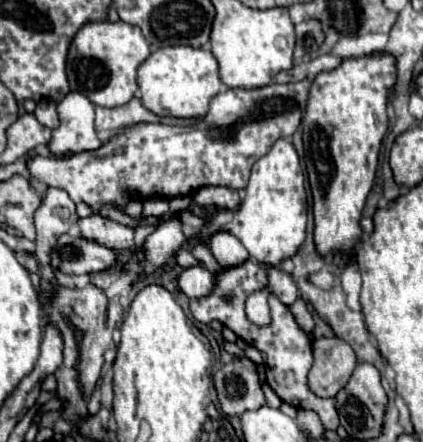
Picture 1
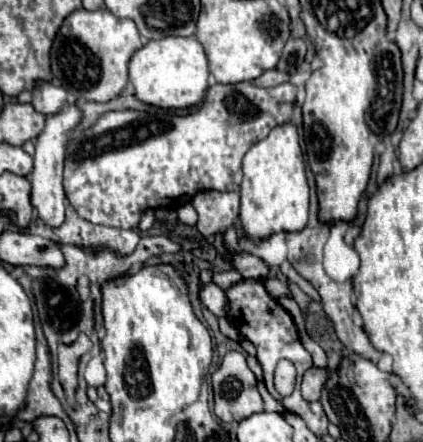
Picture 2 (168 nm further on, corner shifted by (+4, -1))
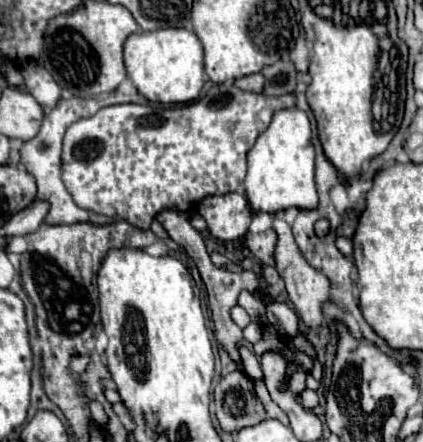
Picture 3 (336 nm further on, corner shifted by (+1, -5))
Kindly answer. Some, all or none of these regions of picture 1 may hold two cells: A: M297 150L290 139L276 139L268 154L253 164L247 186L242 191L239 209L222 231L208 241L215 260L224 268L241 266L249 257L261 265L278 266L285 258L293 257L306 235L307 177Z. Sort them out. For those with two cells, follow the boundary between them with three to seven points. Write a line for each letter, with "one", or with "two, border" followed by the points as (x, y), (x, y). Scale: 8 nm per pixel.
A: two, border (223, 230), (229, 231), (250, 256)

